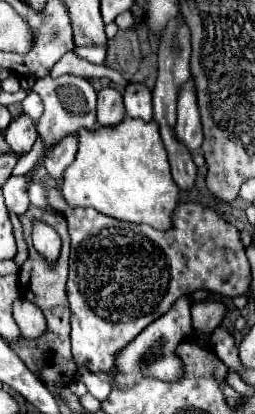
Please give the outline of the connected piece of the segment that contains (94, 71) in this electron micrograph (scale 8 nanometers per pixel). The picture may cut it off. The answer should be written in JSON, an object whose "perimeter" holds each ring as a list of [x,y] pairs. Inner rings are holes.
{"perimeter":[[[75,51],[65,53],[61,57],[61,61],[55,65],[55,69],[51,69],[53,77],[65,75],[65,73],[69,73],[69,75],[83,75],[85,79],[93,79],[93,77],[101,79],[101,77],[105,77],[105,79],[117,83],[117,85],[127,85],[129,83],[129,81],[123,79],[121,73],[117,73],[117,71],[105,67],[105,65],[93,65],[87,59],[81,59]]]}

